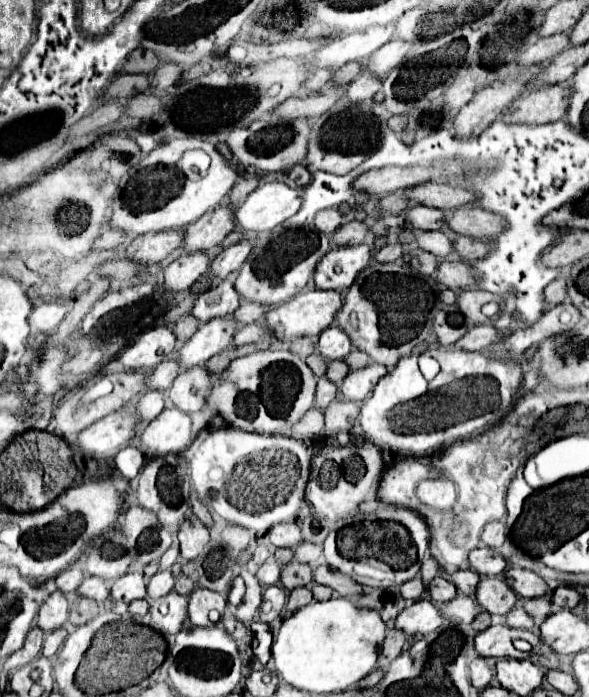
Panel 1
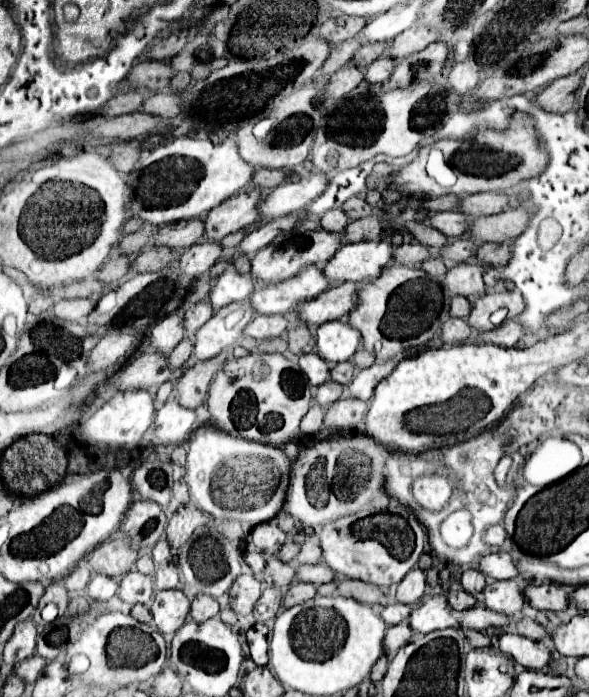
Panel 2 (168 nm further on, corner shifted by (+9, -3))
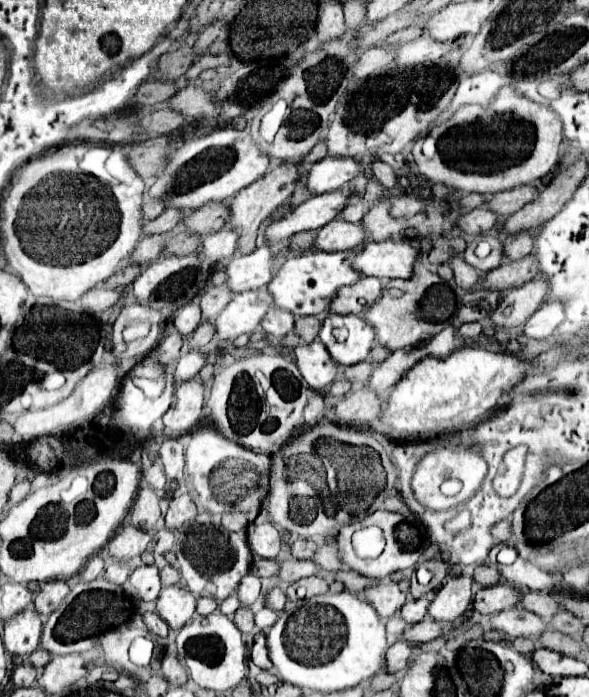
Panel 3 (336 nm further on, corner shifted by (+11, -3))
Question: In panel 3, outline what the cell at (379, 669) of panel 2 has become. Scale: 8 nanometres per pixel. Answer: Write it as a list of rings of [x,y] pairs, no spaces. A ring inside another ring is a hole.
[[[398,639],[386,653],[385,668],[389,673],[396,673],[406,669],[410,665],[410,655],[416,645],[412,645],[406,639]]]

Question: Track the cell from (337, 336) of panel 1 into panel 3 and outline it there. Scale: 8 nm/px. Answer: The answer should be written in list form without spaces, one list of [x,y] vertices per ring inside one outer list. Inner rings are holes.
[[[360,315],[326,317],[320,329],[320,341],[340,365],[356,365],[368,357],[374,347],[374,329]]]

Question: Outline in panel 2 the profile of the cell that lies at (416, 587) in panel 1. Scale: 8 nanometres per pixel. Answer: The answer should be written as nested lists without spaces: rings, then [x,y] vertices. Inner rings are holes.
[[[412,569],[402,579],[402,583],[398,585],[398,589],[396,589],[396,601],[414,605],[416,601],[422,599],[424,589],[426,589],[426,575],[420,569]]]

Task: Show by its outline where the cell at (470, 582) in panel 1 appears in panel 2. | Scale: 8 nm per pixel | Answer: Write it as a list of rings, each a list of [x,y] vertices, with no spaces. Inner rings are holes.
[[[468,569],[462,573],[462,579],[460,579],[460,585],[464,591],[468,591],[470,595],[478,595],[482,591],[482,587],[486,585],[486,577],[476,571],[476,569]]]

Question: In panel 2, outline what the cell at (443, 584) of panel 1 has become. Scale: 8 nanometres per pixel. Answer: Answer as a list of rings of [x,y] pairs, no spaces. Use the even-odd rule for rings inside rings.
[[[452,589],[452,591],[448,591],[446,597],[448,597],[450,607],[456,609],[456,611],[464,611],[464,609],[476,605],[476,599],[474,599],[470,593],[462,591],[462,589]]]

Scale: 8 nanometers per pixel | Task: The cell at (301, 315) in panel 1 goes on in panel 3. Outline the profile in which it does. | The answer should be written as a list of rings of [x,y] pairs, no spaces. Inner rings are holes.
[[[362,277],[358,283],[342,287],[336,295],[336,299],[332,301],[330,311],[334,313],[362,313],[366,311],[382,293],[382,281],[376,277]]]

